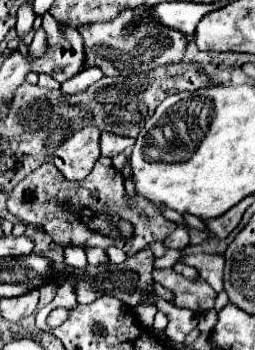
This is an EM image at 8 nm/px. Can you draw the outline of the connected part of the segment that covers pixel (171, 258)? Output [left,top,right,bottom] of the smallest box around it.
[155,249,185,267]

